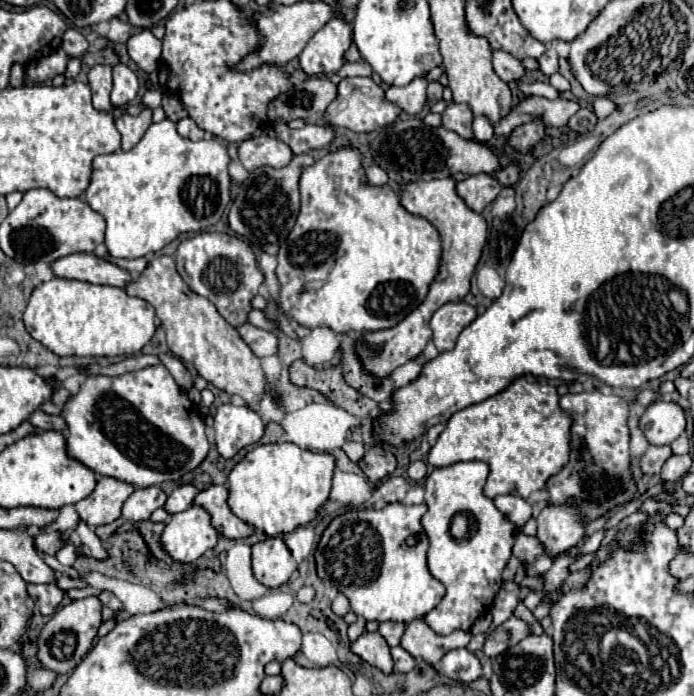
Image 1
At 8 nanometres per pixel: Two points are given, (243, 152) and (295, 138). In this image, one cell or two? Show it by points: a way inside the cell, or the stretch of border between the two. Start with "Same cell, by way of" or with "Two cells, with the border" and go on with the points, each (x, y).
Two cells, with the border (271, 133), (273, 137), (277, 137), (281, 141), (284, 141), (286, 145), (289, 145), (290, 149), (292, 149), (295, 156)

